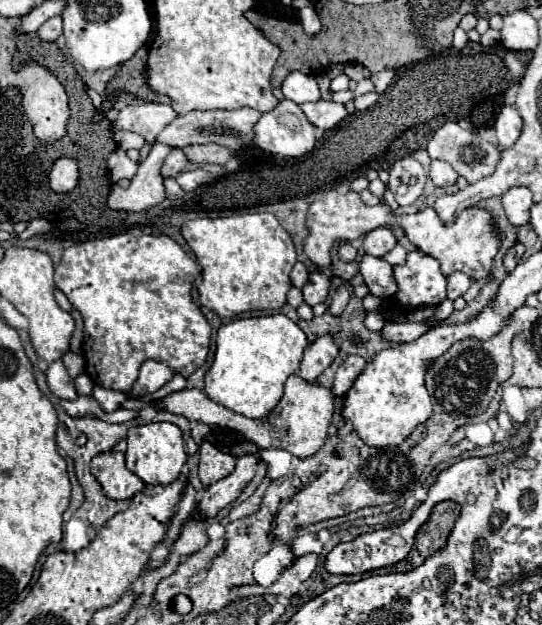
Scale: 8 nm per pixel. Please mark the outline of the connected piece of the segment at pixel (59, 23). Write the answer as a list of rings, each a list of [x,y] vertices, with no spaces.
[[[51,17],[39,27],[39,37],[43,41],[57,41],[57,37],[63,33],[63,17]]]

